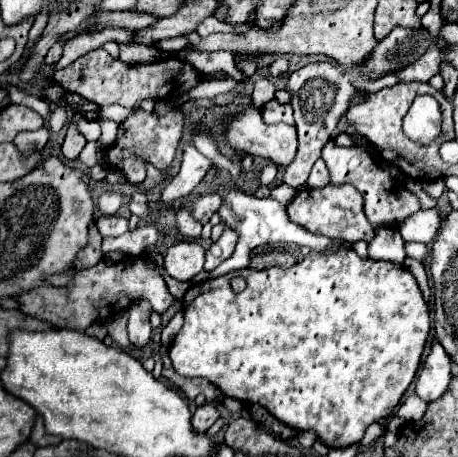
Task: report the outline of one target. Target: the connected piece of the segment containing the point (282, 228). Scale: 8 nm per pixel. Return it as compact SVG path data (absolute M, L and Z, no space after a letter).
M231 188L229 194L225 196L221 208L219 208L219 214L221 214L221 220L227 226L231 226L233 230L237 230L239 242L237 242L232 256L224 260L217 268L210 272L210 278L216 278L230 271L249 267L251 250L257 248L257 246L263 246L263 244L295 242L295 244L301 244L301 246L309 246L311 250L317 250L317 252L323 252L323 250L331 248L331 246L333 248L339 248L341 246L339 240L331 240L331 238L325 238L325 236L319 236L319 234L311 234L303 226L293 224L289 220L289 216L287 216L285 206L279 204L277 200L273 200L271 196L265 198L265 200L259 200L257 196L249 196L249 194L241 192L241 190L237 190L237 188Z

